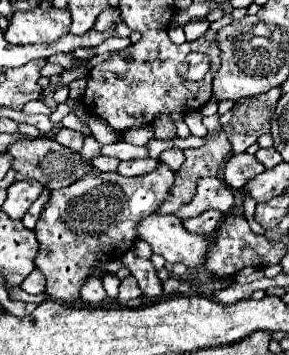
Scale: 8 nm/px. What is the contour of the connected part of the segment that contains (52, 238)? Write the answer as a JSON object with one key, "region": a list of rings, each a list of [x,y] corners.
{"region":[[[158,162],[156,172],[148,172],[148,176],[126,178],[118,172],[100,172],[94,168],[88,176],[76,180],[76,184],[52,190],[52,198],[34,228],[40,242],[36,268],[46,278],[46,294],[56,302],[76,302],[86,276],[104,274],[96,264],[116,260],[132,248],[136,224],[162,206],[172,184],[174,172]]]}

